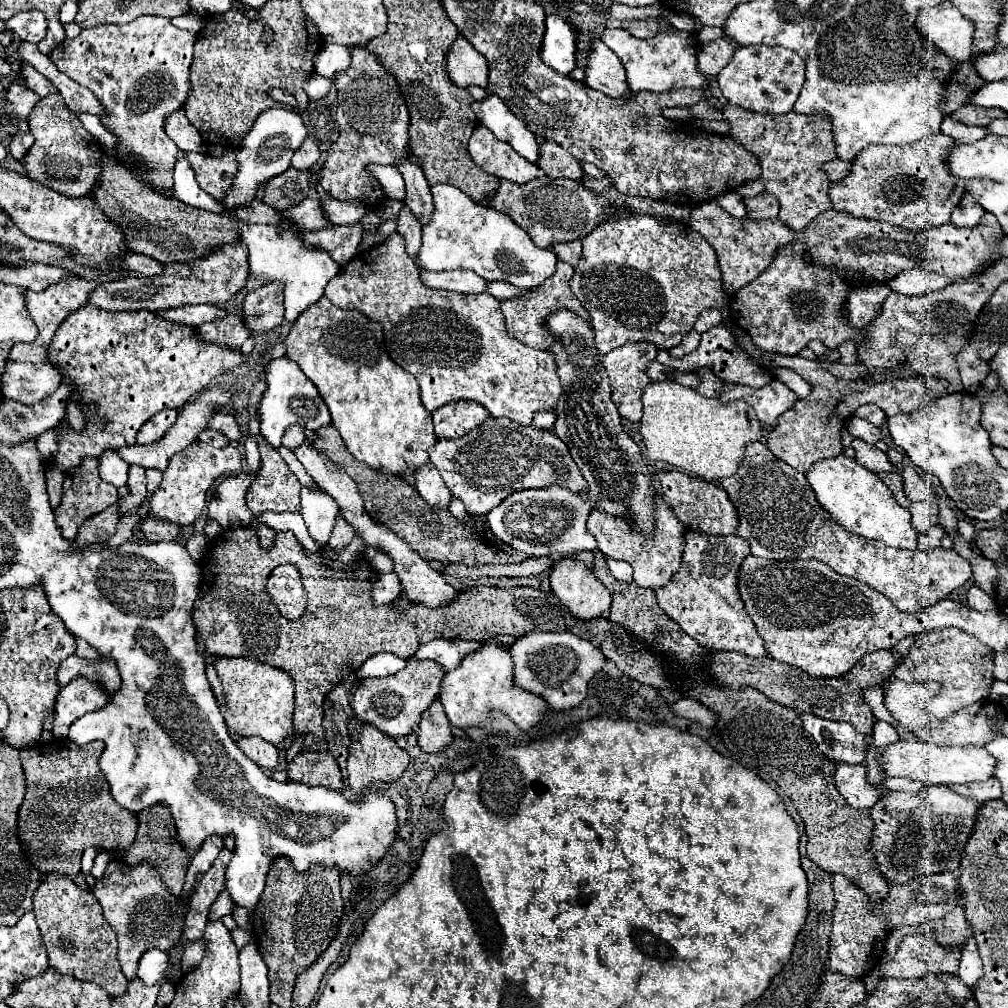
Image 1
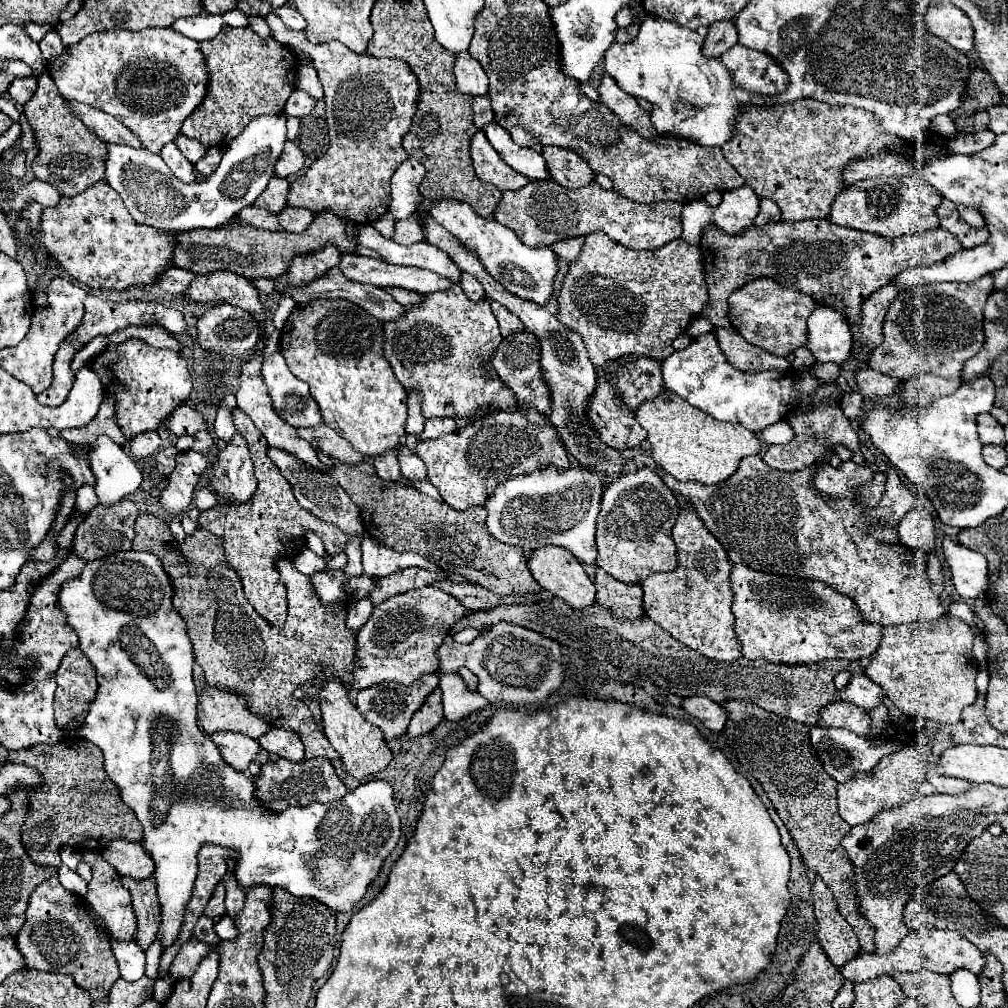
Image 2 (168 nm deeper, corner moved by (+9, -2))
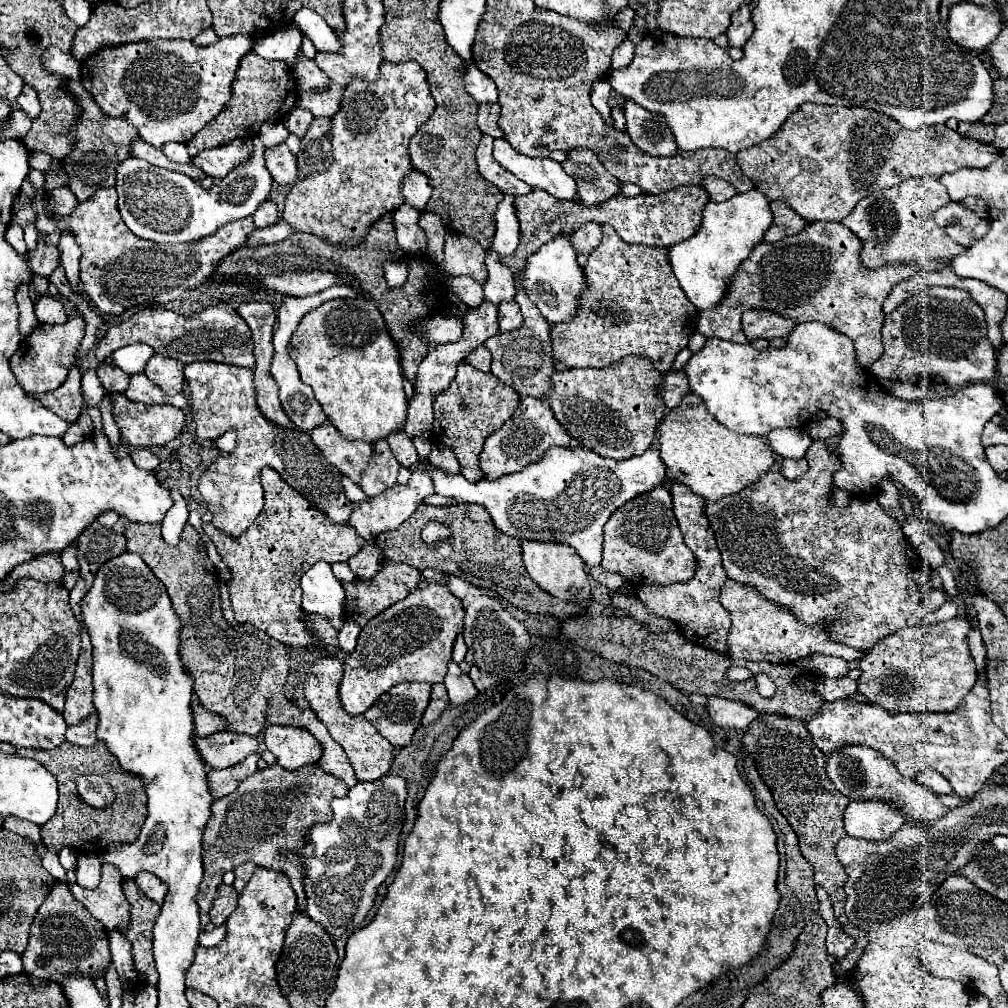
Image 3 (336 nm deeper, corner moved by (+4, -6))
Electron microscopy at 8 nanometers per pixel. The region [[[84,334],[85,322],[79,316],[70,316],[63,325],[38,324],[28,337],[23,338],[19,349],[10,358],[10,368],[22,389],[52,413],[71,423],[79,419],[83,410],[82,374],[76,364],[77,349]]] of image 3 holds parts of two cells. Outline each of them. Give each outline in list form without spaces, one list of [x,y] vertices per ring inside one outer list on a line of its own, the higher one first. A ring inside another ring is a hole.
[[[70,316],[63,325],[38,324],[10,358],[10,368],[22,389],[31,395],[55,391],[62,386],[71,367],[77,364],[77,349],[84,334],[85,322],[79,316]]]
[[[78,366],[71,367],[71,372],[66,382],[55,389],[46,393],[31,394],[31,398],[40,401],[44,407],[47,407],[64,419],[71,423],[76,422],[83,410],[84,396],[81,393],[81,377]]]

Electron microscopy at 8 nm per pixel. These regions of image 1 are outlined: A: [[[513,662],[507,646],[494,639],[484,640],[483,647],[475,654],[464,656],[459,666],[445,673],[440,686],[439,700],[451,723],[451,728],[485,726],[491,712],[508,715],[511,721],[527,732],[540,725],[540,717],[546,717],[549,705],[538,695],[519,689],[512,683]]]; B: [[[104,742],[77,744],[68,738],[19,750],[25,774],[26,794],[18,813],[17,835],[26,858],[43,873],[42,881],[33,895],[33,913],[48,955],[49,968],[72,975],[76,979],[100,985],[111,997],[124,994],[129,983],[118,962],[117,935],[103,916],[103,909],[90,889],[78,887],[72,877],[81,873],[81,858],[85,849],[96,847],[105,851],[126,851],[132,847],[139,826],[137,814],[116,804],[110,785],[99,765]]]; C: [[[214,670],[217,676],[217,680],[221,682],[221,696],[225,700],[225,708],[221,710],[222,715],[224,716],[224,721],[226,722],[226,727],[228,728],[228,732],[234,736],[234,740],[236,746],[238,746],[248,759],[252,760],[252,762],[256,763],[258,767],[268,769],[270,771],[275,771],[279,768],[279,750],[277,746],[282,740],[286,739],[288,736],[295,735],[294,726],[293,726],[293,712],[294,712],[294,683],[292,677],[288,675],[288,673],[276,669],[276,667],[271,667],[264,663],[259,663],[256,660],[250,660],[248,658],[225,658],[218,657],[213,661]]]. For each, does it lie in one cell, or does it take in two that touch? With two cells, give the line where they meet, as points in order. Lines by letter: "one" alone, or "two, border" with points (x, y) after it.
A: one
B: two, border (43, 874), (54, 870), (65, 873), (71, 878)
C: two, border (234, 737), (239, 735), (261, 736), (276, 746)

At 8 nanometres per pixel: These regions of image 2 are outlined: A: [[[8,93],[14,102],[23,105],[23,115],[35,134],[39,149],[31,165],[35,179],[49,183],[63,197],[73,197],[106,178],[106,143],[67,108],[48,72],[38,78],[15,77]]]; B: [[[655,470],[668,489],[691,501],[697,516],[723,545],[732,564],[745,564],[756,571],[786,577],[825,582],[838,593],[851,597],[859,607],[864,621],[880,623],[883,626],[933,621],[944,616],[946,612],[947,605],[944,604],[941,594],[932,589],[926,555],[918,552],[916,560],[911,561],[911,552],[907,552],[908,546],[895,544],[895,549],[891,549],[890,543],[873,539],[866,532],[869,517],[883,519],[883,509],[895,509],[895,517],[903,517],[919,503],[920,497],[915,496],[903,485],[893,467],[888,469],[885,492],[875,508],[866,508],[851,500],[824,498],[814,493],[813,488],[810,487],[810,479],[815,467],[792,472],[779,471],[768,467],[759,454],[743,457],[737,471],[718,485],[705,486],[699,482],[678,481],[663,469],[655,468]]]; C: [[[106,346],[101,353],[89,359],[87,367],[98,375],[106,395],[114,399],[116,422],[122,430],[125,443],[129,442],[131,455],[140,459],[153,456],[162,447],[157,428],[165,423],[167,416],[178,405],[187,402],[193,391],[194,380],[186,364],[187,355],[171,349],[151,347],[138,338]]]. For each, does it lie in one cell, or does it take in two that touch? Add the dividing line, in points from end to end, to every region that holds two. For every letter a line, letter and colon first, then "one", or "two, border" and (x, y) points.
A: two, border (37, 78), (36, 90), (24, 105)
B: one
C: two, border (155, 430), (139, 432), (129, 442)

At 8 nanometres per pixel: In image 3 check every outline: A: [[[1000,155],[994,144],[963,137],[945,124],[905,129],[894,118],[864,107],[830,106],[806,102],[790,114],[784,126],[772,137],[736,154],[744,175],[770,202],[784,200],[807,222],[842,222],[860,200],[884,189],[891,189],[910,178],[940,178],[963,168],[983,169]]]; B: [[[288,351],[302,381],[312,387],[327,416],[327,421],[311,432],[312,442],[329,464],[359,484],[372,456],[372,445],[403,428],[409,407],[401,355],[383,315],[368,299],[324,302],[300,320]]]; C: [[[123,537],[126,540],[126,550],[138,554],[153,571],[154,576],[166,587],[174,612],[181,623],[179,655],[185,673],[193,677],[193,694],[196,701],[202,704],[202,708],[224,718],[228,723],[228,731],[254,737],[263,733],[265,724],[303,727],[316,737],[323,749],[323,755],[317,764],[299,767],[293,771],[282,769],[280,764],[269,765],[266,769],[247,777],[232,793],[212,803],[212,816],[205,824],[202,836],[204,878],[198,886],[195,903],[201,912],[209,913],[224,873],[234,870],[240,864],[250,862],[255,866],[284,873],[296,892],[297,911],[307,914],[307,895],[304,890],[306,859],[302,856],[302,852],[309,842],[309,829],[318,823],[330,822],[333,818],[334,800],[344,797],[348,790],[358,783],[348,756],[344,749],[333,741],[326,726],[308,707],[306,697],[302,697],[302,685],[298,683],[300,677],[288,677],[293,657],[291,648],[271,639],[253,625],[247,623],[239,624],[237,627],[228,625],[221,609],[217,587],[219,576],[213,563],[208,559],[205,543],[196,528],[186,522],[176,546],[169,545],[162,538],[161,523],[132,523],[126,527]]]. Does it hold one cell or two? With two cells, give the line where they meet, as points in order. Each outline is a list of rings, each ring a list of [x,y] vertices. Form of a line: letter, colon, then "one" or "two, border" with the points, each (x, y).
A: one
B: two, border (327, 420), (346, 438), (366, 440), (371, 445)
C: two, border (317, 763), (328, 773), (336, 776), (348, 789)

